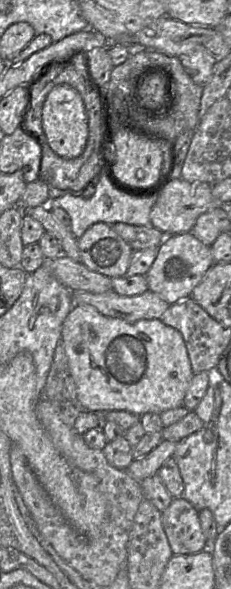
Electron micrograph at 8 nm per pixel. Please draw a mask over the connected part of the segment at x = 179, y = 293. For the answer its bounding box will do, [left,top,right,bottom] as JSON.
[147,232,214,305]

